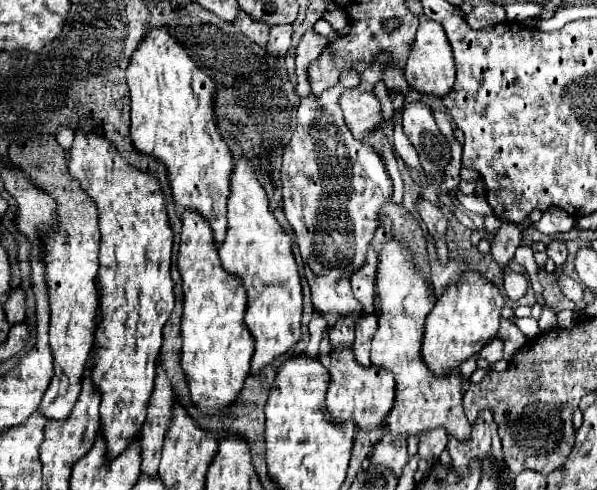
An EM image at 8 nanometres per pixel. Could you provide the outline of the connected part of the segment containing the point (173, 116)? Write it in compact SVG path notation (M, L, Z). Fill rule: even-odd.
M155 27L147 31L143 41L135 49L131 63L127 67L127 83L131 91L131 141L135 145L135 151L151 155L165 165L175 207L199 213L213 229L215 239L213 245L215 249L219 249L225 239L225 227L227 227L225 207L231 189L229 181L233 171L233 157L215 125L215 111L213 111L215 81L211 81L211 77L207 77L193 63L193 59L185 53L185 49L169 37L167 29Z

